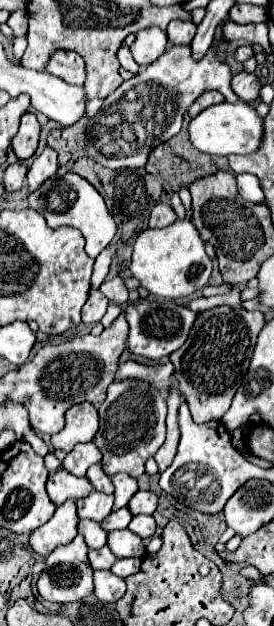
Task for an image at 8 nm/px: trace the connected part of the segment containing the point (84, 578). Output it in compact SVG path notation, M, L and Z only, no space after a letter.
M77 536L71 544L67 546L59 546L55 548L47 558L45 558L45 570L41 572L39 580L37 580L37 588L39 594L45 600L51 602L59 602L59 604L69 604L69 602L77 602L81 598L85 598L87 594L93 592L93 570L89 566L87 560L87 544L81 536Z

